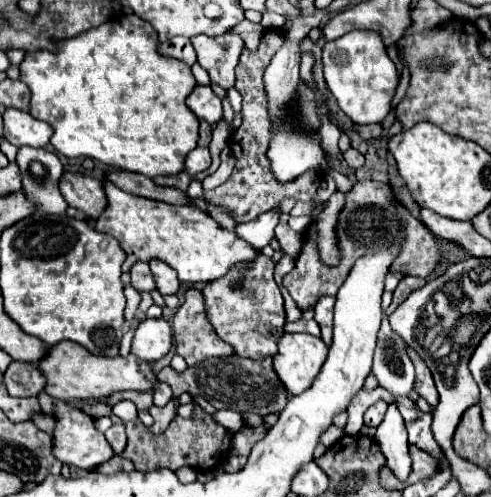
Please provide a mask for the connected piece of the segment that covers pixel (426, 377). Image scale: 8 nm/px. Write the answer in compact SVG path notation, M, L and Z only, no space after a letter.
M408 349L410 351L410 359L414 361L414 367L416 367L416 383L414 383L414 389L420 397L424 397L428 401L430 407L436 407L438 405L438 391L434 387L434 379L432 379L432 373L428 369L428 365L424 363L424 359L414 351L414 349Z

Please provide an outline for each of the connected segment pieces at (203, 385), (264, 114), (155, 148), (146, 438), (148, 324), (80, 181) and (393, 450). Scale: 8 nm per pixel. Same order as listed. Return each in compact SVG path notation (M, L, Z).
M210 357L196 367L188 367L186 371L178 373L172 367L164 367L158 373L158 381L164 381L172 387L174 397L180 397L184 391L194 397L204 397L216 409L234 409L238 413L258 413L266 417L268 413L280 413L288 401L288 391L284 391L282 381L276 377L272 357L254 361L254 359L240 359L232 357Z
M266 29L260 45L256 51L244 47L240 61L236 65L236 89L240 91L240 95L244 97L242 101L242 125L234 131L234 135L230 137L230 151L236 159L236 167L230 175L230 179L226 183L222 183L220 187L212 189L212 191L204 191L204 197L216 205L226 205L234 219L238 223L246 223L256 219L260 213L278 207L278 203L282 199L296 199L296 201L304 201L304 203L312 203L318 195L318 187L322 183L322 177L318 173L304 173L300 177L296 177L296 181L290 181L288 185L276 181L276 177L272 177L272 169L268 165L266 159L266 151L272 139L272 119L268 117L268 97L264 97L264 69L268 67L268 61L274 57L276 49L280 49L280 45L284 45L284 35L278 29Z
M118 15L110 21L106 21L104 25L90 29L86 33L80 33L78 37L72 39L64 39L64 41L56 41L56 51L34 51L34 53L26 53L24 61L20 63L20 81L28 85L32 99L30 99L30 115L46 121L52 125L54 135L50 139L50 143L54 145L56 151L60 151L66 157L92 157L98 159L106 165L124 169L124 171L134 171L134 173L142 173L146 177L156 177L156 175L174 175L180 173L184 169L184 157L188 151L192 151L198 143L198 117L188 109L186 105L186 97L190 95L190 91L196 87L196 81L190 73L190 67L174 57L166 57L158 51L158 37L156 31L152 29L152 25L148 25L146 21L142 21L136 15Z
M204 409L196 411L196 415L190 419L176 415L168 425L168 429L158 435L150 433L150 429L144 427L140 419L136 419L134 423L126 423L126 435L128 435L128 445L122 455L130 459L138 471L148 471L154 467L168 467L176 471L184 465L190 465L194 469L212 469L226 461L232 443L232 433L222 425L218 425L212 419L212 415L206 413Z
M164 317L142 319L134 331L132 353L142 361L156 361L172 347L172 329Z
M64 171L60 177L60 193L70 207L78 209L88 219L98 219L104 211L106 197L102 181L96 181L88 175Z
M396 401L388 405L388 411L378 425L376 431L376 443L380 445L380 451L386 457L388 467L400 481L404 481L410 473L410 455L408 455L408 435L404 427L404 419L400 417Z

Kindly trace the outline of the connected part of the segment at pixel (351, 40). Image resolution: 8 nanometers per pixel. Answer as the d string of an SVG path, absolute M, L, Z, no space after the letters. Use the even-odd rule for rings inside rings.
M350 31L338 41L330 41L322 49L324 79L338 101L338 107L358 125L380 123L392 109L394 91L398 87L398 71L388 57L382 37L372 31Z

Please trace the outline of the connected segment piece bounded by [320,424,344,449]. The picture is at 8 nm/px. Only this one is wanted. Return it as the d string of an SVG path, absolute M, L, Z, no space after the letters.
M332 424L322 435L320 441L326 446L326 448L330 448L338 439L342 438L344 435L344 431L339 427Z

